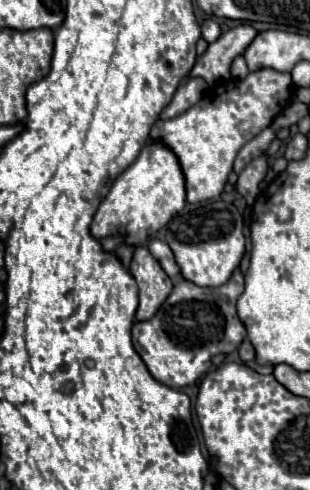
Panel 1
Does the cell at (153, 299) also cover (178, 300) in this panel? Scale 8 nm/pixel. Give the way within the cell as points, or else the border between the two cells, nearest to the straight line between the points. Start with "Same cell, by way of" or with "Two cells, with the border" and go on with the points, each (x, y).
Two cells, with the border (135, 321), (150, 320), (159, 309), (164, 308), (166, 298), (172, 293), (174, 280)

